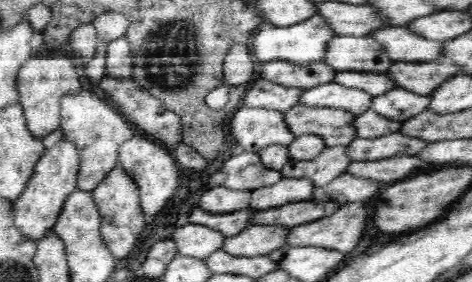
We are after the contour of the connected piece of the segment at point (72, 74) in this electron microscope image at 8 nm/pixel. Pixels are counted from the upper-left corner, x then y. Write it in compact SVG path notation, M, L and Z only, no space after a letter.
M46 52L46 55L34 54L17 75L17 90L19 93L19 106L23 108L23 115L26 119L28 129L36 138L42 140L46 135L50 135L52 131L56 131L61 124L61 99L66 95L78 95L82 91L82 83L80 83L80 64L76 63L72 55L60 52Z

